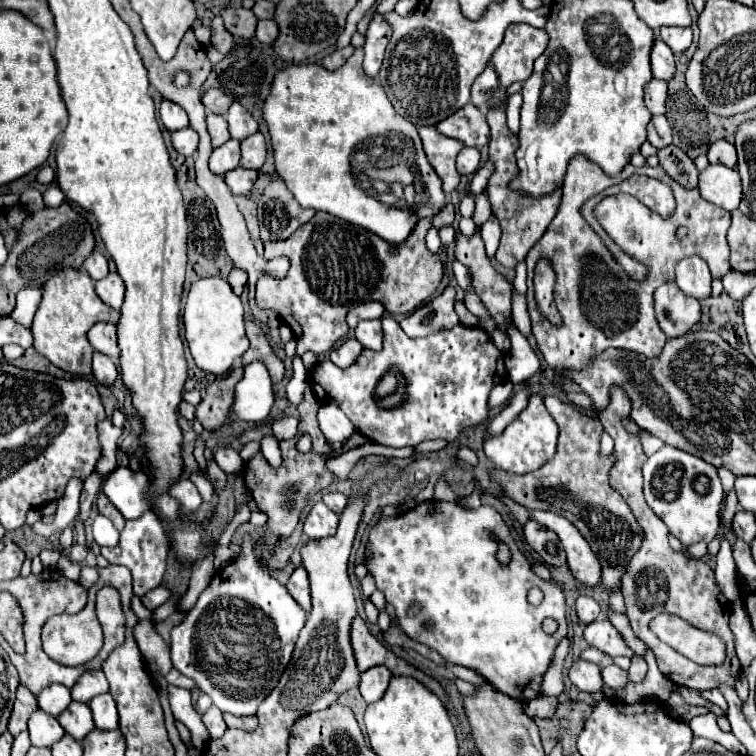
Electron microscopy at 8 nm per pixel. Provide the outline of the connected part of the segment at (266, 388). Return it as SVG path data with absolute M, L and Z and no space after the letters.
M252 362L244 368L244 378L236 384L234 402L226 424L244 420L244 422L262 422L268 418L274 404L272 382L268 370L262 362Z

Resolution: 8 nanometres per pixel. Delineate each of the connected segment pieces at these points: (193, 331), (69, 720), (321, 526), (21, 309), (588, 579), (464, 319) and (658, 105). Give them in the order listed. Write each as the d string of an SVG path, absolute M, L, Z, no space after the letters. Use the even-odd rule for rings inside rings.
M218 276L202 278L192 284L184 308L184 336L192 358L198 368L216 376L226 374L234 360L248 350L248 338L244 330L244 310L240 298L232 292L230 284Z
M70 702L70 706L58 716L60 726L66 734L70 734L74 740L82 740L88 732L94 730L94 720L88 704L84 702Z
M318 502L310 510L310 514L304 522L304 532L314 540L334 536L336 528L338 528L338 514L334 514L324 502Z
M32 286L22 288L16 296L16 308L10 314L10 318L14 318L18 324L24 324L26 328L30 328L38 300L40 300L40 288L32 288Z
M538 510L538 512L532 512L530 516L534 520L538 520L540 524L552 528L558 534L558 538L566 550L568 568L570 568L572 576L580 584L584 584L588 588L596 588L602 580L602 566L598 564L598 558L586 544L586 538L574 528L574 524L570 524L566 518L554 514L554 512Z
M456 302L456 312L458 312L458 316L460 316L460 324L464 324L464 326L474 326L474 324L478 324L478 318L466 310L464 302Z
M652 78L644 86L644 102L652 114L664 114L664 102L666 102L666 82Z

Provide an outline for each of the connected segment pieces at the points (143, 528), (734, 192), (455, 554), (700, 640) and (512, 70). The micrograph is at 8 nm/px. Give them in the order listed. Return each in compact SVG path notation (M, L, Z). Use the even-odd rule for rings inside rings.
M144 512L136 520L128 520L126 528L120 532L120 542L114 548L100 548L100 554L110 562L110 564L122 564L130 568L132 572L132 586L136 596L144 596L146 592L154 590L160 586L162 574L166 570L166 558L168 558L168 540L162 532L162 526L158 524L158 518L154 512Z
M710 164L706 170L700 172L698 190L708 202L728 212L738 208L742 196L742 184L738 172L734 168L730 170L718 164Z
M428 500L394 518L380 518L370 530L366 548L372 552L372 560L366 562L368 570L374 576L378 590L386 596L386 602L396 608L398 622L412 640L434 648L452 664L480 672L496 690L520 702L540 696L542 676L550 664L558 642L568 632L564 594L556 582L546 582L532 570L528 560L514 544L508 526L494 508L480 506L478 510L466 510L458 504ZM490 532L496 534L500 542L508 544L512 554L508 564L502 564L498 560L498 542L492 540ZM532 586L544 590L544 600L540 606L532 606L526 598ZM414 604L420 610L412 616L408 610ZM546 618L554 618L558 622L556 632L544 632L542 622ZM428 620L434 622L432 630L424 630L422 626Z
M660 614L650 622L650 628L662 642L670 644L676 652L698 664L716 666L722 664L726 656L724 644L718 640L718 636L710 636L710 632L698 632L684 620L678 620L678 616Z
M510 24L498 50L492 54L500 86L508 88L512 82L524 82L532 74L534 60L546 50L548 36L544 30L526 24Z

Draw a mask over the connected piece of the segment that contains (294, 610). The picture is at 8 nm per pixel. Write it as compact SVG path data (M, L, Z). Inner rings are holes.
M250 536L246 537L240 546L240 556L236 556L228 566L216 570L196 606L170 632L170 656L174 668L192 678L198 688L212 698L214 706L234 716L256 716L260 702L274 690L282 670L290 662L298 632L306 622L306 612L300 604L274 576L270 576L268 568L260 566L254 558L253 546Z

